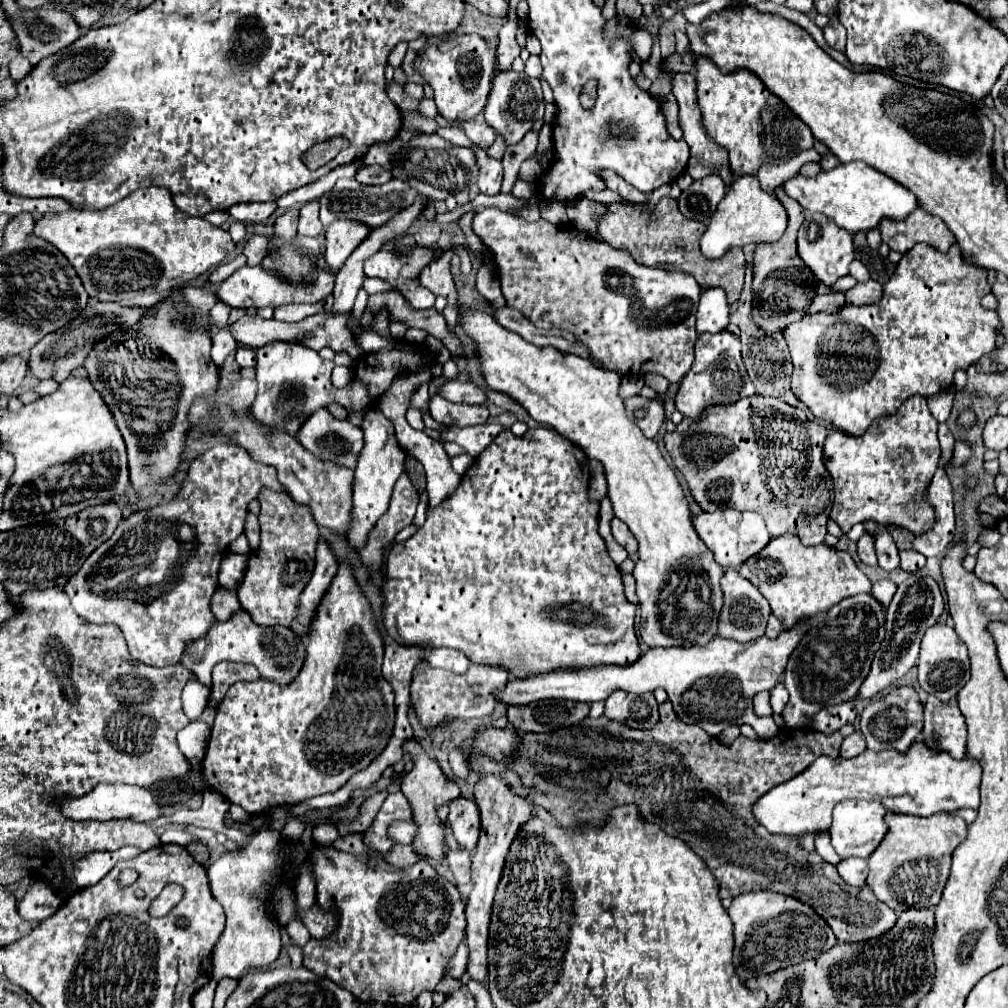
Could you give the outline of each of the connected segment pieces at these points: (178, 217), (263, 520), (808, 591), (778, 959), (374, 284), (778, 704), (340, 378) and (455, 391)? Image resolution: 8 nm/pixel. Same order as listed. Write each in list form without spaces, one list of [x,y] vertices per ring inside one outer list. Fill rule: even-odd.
[[[144,188],[132,192],[128,198],[118,202],[116,206],[104,208],[104,210],[78,210],[70,208],[64,214],[50,214],[42,216],[36,222],[34,234],[42,240],[56,246],[64,256],[70,260],[74,270],[78,272],[86,292],[96,298],[98,292],[122,292],[122,290],[146,290],[146,292],[168,292],[176,286],[182,286],[200,274],[208,272],[210,268],[220,266],[228,260],[228,254],[236,250],[236,242],[230,238],[230,234],[204,218],[186,216],[180,210],[176,210],[172,196],[164,188]],[[128,252],[136,252],[140,260],[140,272],[136,270],[136,256],[128,256]]]
[[[262,488],[258,502],[260,546],[248,556],[248,568],[238,588],[238,600],[256,624],[270,628],[290,626],[296,616],[298,596],[314,570],[314,552],[320,536],[318,526],[312,522],[312,514],[308,514],[304,506],[296,506],[284,492]]]
[[[776,536],[756,556],[744,562],[740,574],[750,580],[762,596],[770,602],[772,614],[784,624],[794,628],[800,618],[812,618],[824,610],[830,610],[836,602],[854,596],[858,592],[870,592],[870,580],[862,570],[856,568],[848,552],[836,552],[826,544],[804,546],[796,536]]]
[[[764,890],[740,894],[732,900],[732,904],[728,908],[728,916],[732,918],[732,924],[734,924],[734,958],[732,958],[732,962],[734,962],[736,974],[742,982],[794,966],[802,960],[812,960],[836,944],[836,936],[832,934],[828,924],[824,924],[824,920],[810,906],[804,906],[800,900],[788,898],[784,894],[772,894],[772,892],[764,892]]]
[[[366,278],[362,284],[362,288],[369,294],[374,294],[391,290],[392,286],[379,278]]]
[[[780,682],[780,684],[776,684],[776,686],[772,688],[770,706],[772,706],[772,710],[774,710],[776,714],[782,714],[782,712],[784,712],[784,706],[786,706],[786,702],[788,702],[788,692],[784,690],[784,684]]]
[[[335,366],[331,374],[331,382],[334,388],[342,388],[346,386],[350,380],[354,378],[352,368],[350,366]]]
[[[446,380],[436,388],[438,396],[450,400],[450,402],[466,402],[466,404],[484,404],[486,394],[480,388],[474,388],[470,382],[462,380]]]

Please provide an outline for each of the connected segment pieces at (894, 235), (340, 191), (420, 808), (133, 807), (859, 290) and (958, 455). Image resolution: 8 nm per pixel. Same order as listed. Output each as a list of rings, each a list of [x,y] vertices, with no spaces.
[[[916,208],[904,222],[882,222],[880,234],[882,242],[900,254],[906,254],[918,242],[926,242],[938,252],[948,252],[956,242],[946,224],[922,208]]]
[[[338,180],[334,188],[322,194],[318,200],[320,202],[320,222],[322,226],[328,226],[334,220],[354,220],[370,228],[376,228],[376,226],[382,226],[386,220],[390,220],[400,210],[408,208],[416,196],[418,192],[400,180],[390,180],[382,186],[364,186],[364,184],[358,184],[356,180]]]
[[[414,738],[414,740],[408,740],[404,746],[402,746],[404,754],[410,756],[412,760],[412,770],[406,774],[406,778],[402,780],[402,794],[408,798],[408,804],[412,806],[412,818],[414,818],[414,824],[418,826],[414,838],[412,838],[412,848],[414,852],[418,854],[418,860],[426,862],[426,860],[434,860],[434,862],[444,862],[446,860],[446,854],[448,854],[448,846],[446,846],[446,834],[444,834],[444,822],[438,818],[438,806],[442,804],[448,804],[450,800],[458,798],[460,796],[460,790],[454,782],[450,782],[444,772],[440,770],[438,762],[432,760],[426,750],[422,748],[422,744]]]
[[[100,784],[92,792],[80,798],[62,800],[62,810],[72,820],[114,820],[114,818],[130,818],[134,822],[152,822],[162,816],[156,798],[148,788],[130,786],[130,784]]]
[[[868,280],[864,284],[856,284],[852,290],[846,292],[846,302],[854,306],[868,306],[878,304],[882,300],[882,284]]]
[[[958,442],[956,448],[954,448],[954,460],[952,460],[952,462],[958,466],[958,464],[966,462],[968,456],[970,456],[970,446],[968,446],[968,442]]]

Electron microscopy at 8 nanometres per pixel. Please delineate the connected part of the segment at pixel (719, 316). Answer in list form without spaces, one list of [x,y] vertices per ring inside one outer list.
[[[720,288],[704,290],[698,312],[696,312],[696,332],[716,334],[724,330],[728,324],[728,312],[730,312],[730,306],[726,302],[724,290]]]

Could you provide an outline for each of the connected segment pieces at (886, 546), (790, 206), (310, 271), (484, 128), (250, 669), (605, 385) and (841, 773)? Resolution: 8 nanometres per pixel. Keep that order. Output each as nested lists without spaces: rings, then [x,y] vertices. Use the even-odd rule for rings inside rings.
[[[872,521],[863,524],[868,533],[875,537],[875,551],[877,560],[880,560],[879,567],[888,572],[898,568],[900,563],[898,548],[888,529]]]
[[[776,188],[774,194],[788,212],[788,228],[780,240],[768,242],[768,244],[758,244],[758,248],[754,252],[754,322],[764,330],[778,332],[784,326],[788,326],[790,322],[796,322],[802,318],[802,314],[804,314],[802,308],[806,304],[804,300],[812,298],[816,292],[812,286],[808,286],[814,282],[812,272],[804,266],[804,262],[800,262],[800,258],[796,254],[796,232],[798,232],[800,224],[804,222],[804,210],[798,202],[792,202],[792,198],[788,198],[782,188]],[[794,296],[802,296],[802,302],[798,302],[798,300],[794,302]]]
[[[286,210],[274,222],[274,234],[268,238],[268,254],[260,262],[260,266],[268,272],[280,274],[288,282],[312,284],[318,272],[318,258],[312,252],[304,252],[296,242],[296,210]]]
[[[436,116],[436,122],[438,122],[438,126],[456,126],[460,130],[464,130],[464,134],[480,148],[488,148],[496,138],[496,130],[492,130],[492,126],[488,126],[486,122],[478,122],[478,120],[456,122],[456,120],[446,120],[442,116]]]
[[[218,662],[212,670],[212,688],[210,688],[208,706],[216,708],[222,702],[230,684],[238,680],[248,680],[248,682],[260,680],[260,672],[256,670],[256,666],[246,662]]]
[[[458,308],[460,312],[460,326],[466,332],[466,336],[472,338],[476,346],[476,354],[480,360],[480,372],[484,376],[484,382],[488,388],[502,392],[516,400],[538,424],[552,426],[580,446],[588,458],[598,460],[604,466],[604,476],[608,482],[608,498],[612,502],[614,516],[620,518],[634,538],[638,540],[638,562],[634,566],[634,578],[636,578],[636,594],[638,594],[638,606],[640,606],[640,636],[646,644],[658,644],[668,648],[668,638],[660,634],[660,622],[656,622],[656,594],[660,594],[660,586],[664,586],[664,578],[668,578],[668,570],[676,570],[680,562],[684,566],[700,566],[704,574],[708,574],[708,582],[712,582],[712,602],[716,602],[716,614],[723,606],[723,592],[720,590],[720,578],[722,578],[722,566],[714,562],[712,552],[708,546],[700,540],[700,536],[694,530],[692,524],[692,512],[688,508],[684,490],[680,488],[680,482],[674,474],[674,470],[666,464],[662,458],[658,444],[654,440],[648,440],[642,430],[626,416],[624,400],[620,398],[620,382],[622,378],[616,372],[600,370],[588,360],[564,354],[552,346],[534,346],[526,342],[520,334],[510,332],[502,328],[490,314],[472,310],[472,308]]]
[[[914,742],[906,754],[898,750],[864,750],[864,754],[850,760],[820,756],[802,774],[764,794],[754,806],[754,816],[772,834],[802,840],[806,832],[826,830],[832,820],[832,808],[846,798],[878,800],[894,814],[912,816],[930,816],[940,810],[956,812],[960,808],[976,810],[980,806],[980,778],[982,766],[978,760],[954,760],[948,752],[936,752],[924,742]]]

